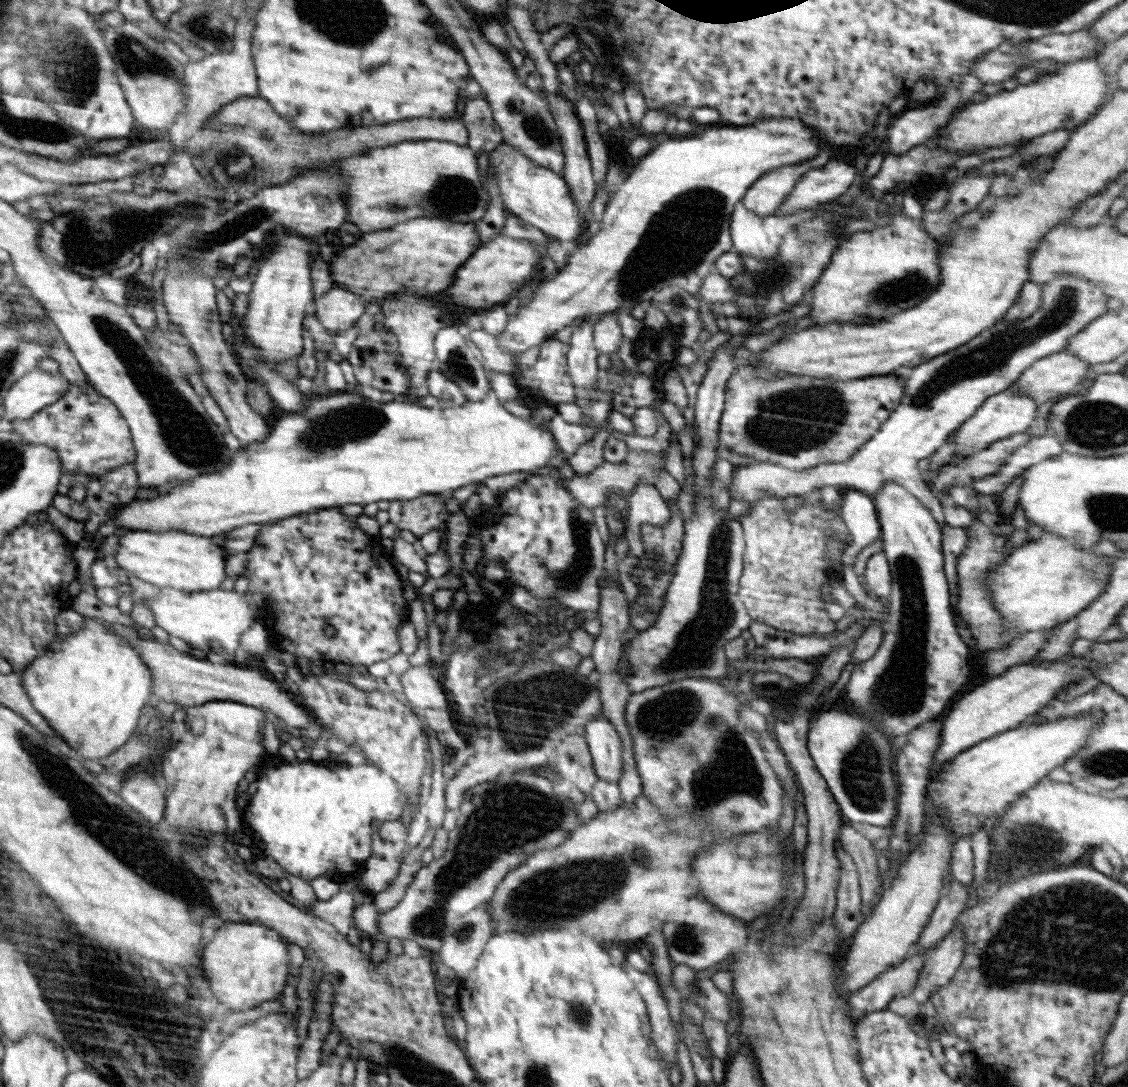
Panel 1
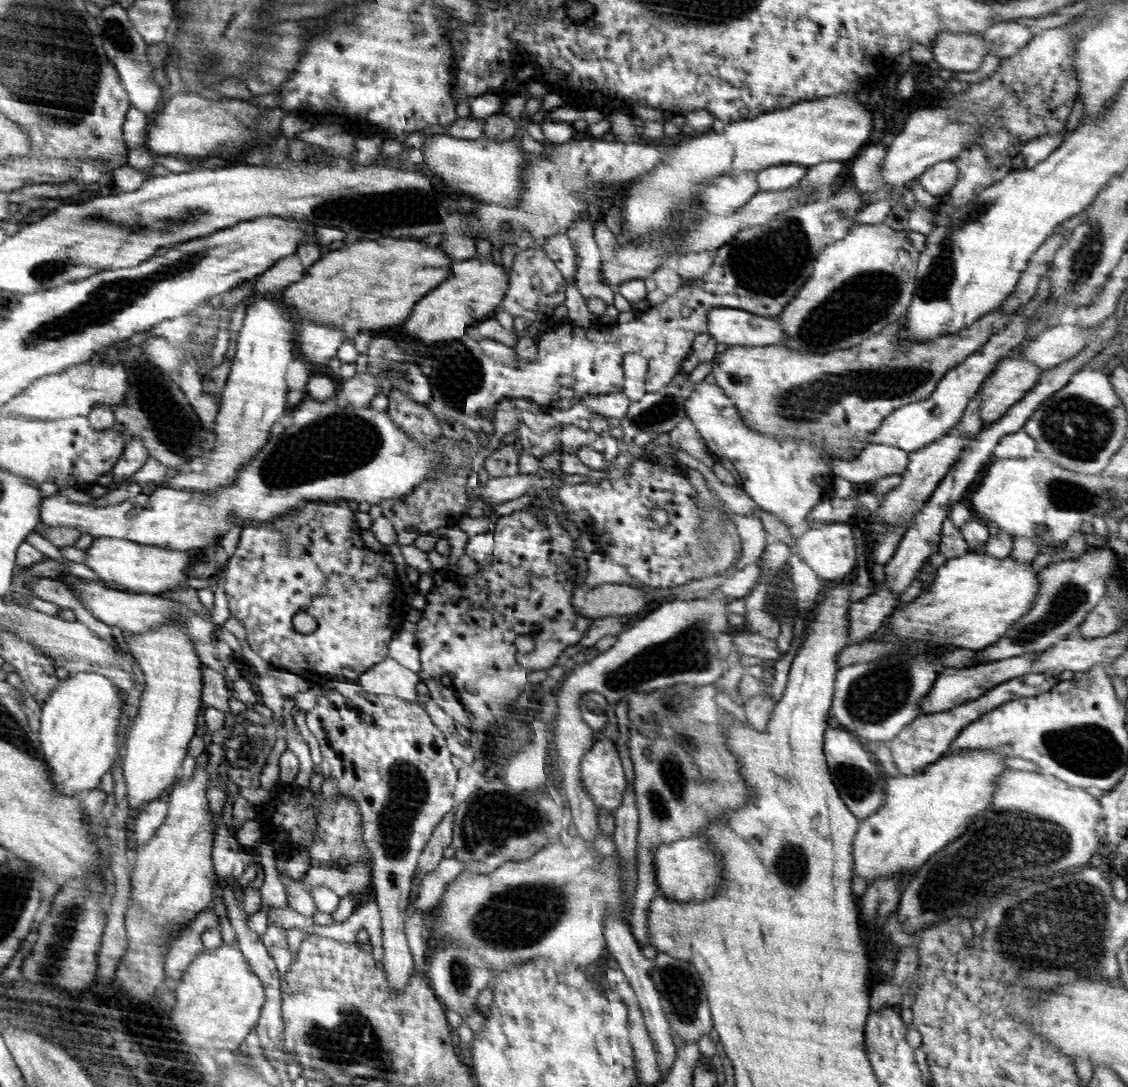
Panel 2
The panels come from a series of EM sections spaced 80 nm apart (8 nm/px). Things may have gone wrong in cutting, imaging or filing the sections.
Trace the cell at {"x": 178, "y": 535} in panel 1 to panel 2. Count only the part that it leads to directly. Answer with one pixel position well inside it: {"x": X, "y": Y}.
{"x": 137, "y": 568}

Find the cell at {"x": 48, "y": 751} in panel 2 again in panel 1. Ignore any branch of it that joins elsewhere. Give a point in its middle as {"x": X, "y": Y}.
{"x": 93, "y": 688}

